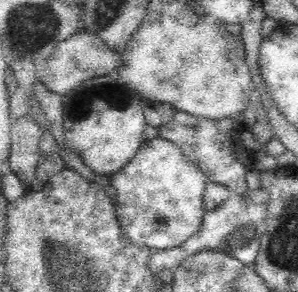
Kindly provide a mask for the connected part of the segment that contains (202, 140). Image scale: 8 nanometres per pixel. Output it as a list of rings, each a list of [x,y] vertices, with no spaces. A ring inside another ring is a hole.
[[[174,110],[174,116],[159,127],[159,137],[174,143],[206,175],[206,180],[225,186],[231,193],[245,195],[247,190],[246,172],[252,170],[257,153],[250,154],[242,143],[242,132],[246,130],[241,116],[228,118],[198,118],[192,114]]]

